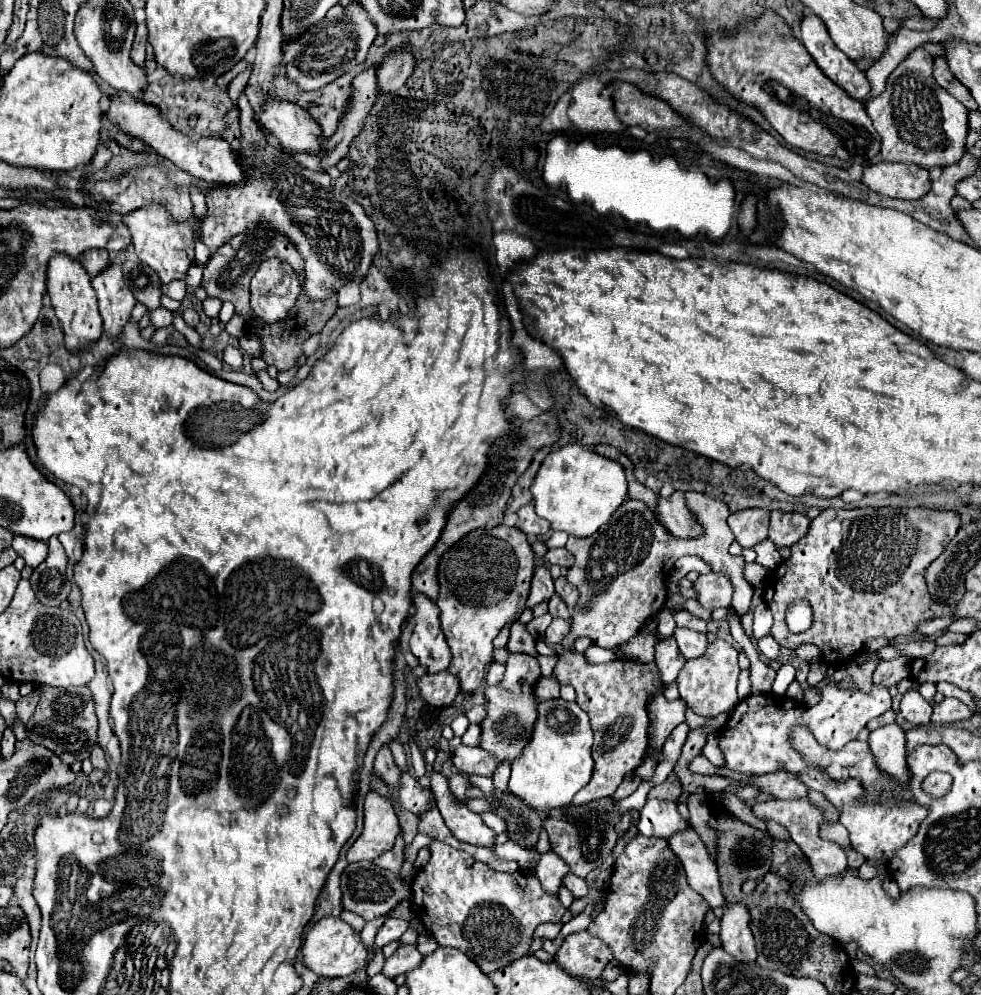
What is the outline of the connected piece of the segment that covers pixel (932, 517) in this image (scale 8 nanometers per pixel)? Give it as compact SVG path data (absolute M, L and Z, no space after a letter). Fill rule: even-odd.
M825 508L809 526L809 532L791 546L791 558L771 572L771 582L765 588L765 602L773 612L771 636L785 648L793 650L803 642L819 646L829 664L843 664L853 654L861 652L869 638L913 636L923 622L951 614L951 608L939 606L925 584L923 572L943 554L961 526L959 514L951 510L931 508L855 508L833 510ZM793 600L805 600L813 608L813 624L809 630L793 634L787 628L785 612Z

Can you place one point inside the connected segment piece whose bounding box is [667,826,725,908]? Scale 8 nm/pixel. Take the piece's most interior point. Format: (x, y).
(701, 871)

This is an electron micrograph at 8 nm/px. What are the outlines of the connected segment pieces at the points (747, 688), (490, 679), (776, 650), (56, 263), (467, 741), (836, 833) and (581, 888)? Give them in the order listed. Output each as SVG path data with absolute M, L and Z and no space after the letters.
M743 670L739 674L739 700L745 700L751 694L751 680L749 680L749 670Z
M493 662L489 666L489 672L487 672L487 684L497 686L497 684L501 684L501 680L503 680L503 664Z
M765 636L763 640L757 642L759 650L771 660L771 662L779 662L781 660L781 646L771 638L771 636Z
M53 254L47 266L47 294L55 308L57 318L61 320L61 328L65 332L65 346L71 352L77 352L87 342L99 340L103 334L103 324L97 306L97 294L91 286L91 276L83 268L79 260L73 260L67 254Z
M469 724L467 732L463 734L461 740L463 740L465 746L479 746L479 742L481 742L481 726L479 724Z
M839 822L834 824L821 824L820 837L825 840L833 840L840 846L851 846L848 830Z
M567 874L567 876L563 878L563 886L567 886L567 888L573 892L575 898L581 898L581 896L587 894L587 884L585 884L585 880L579 878L579 876Z

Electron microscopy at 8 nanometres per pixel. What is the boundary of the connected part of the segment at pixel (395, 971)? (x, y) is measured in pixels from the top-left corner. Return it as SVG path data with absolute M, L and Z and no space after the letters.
M399 946L399 950L385 960L383 964L383 976L387 978L395 978L399 974L405 974L407 970L413 970L415 966L419 966L421 962L421 954L417 950L417 946Z

